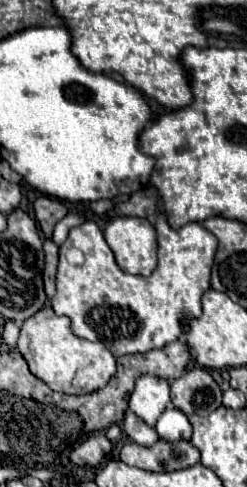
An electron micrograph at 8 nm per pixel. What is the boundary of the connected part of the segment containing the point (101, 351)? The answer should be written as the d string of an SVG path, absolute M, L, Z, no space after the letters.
M50 306L38 310L38 314L22 324L18 350L38 380L64 394L90 394L98 388L104 388L116 372L112 352L102 342L90 342L74 336L70 320L66 316L56 316Z

